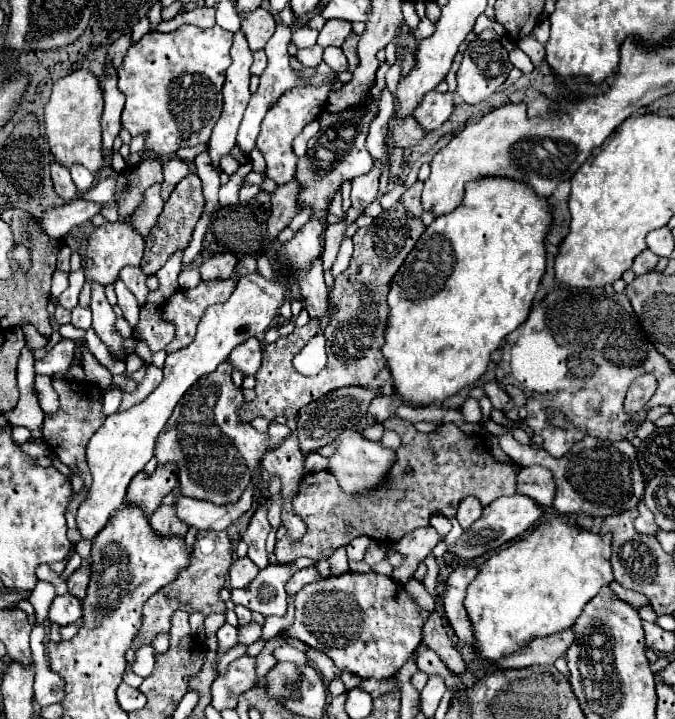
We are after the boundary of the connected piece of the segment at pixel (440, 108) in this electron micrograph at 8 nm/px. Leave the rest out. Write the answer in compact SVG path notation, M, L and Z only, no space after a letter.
M428 92L422 100L422 104L416 108L414 118L422 124L424 130L436 130L440 128L454 110L454 96L450 92Z

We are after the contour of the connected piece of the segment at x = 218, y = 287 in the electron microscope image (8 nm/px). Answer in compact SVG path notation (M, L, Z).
M234 276L228 280L200 282L192 290L176 290L162 306L164 318L176 324L176 338L166 346L166 352L176 352L186 348L196 334L196 326L204 310L212 304L226 302L236 288Z

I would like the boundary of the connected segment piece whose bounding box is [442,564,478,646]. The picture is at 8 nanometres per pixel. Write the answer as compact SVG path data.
M470 564L466 566L458 566L446 580L446 592L444 592L444 610L446 610L446 618L450 622L450 626L454 628L454 632L458 634L460 642L464 642L466 646L474 644L472 638L472 624L468 622L466 610L464 610L464 596L466 596L466 588L468 584L476 578L478 570Z

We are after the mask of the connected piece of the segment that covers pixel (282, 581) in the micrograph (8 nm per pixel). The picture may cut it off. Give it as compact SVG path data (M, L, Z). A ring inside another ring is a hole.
M300 558L290 564L270 564L258 572L248 588L232 590L232 602L250 608L252 612L260 612L264 616L284 616L286 614L286 582L294 572L310 566L312 560Z

